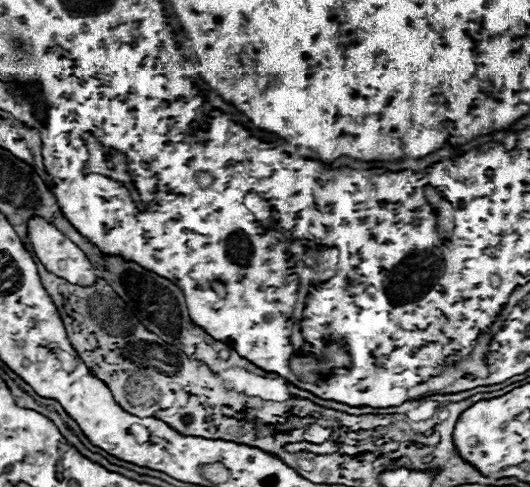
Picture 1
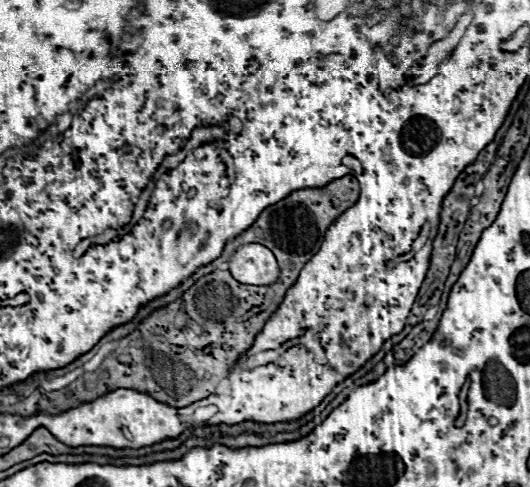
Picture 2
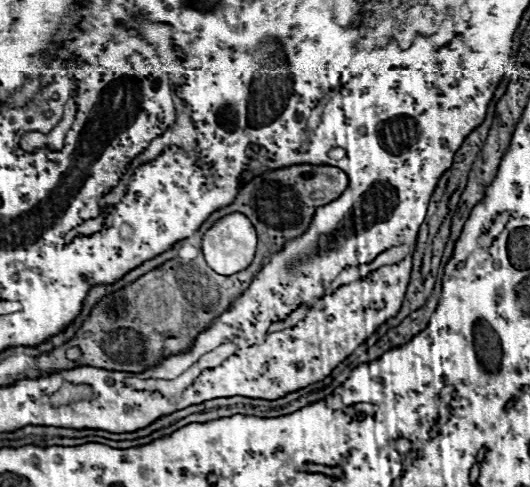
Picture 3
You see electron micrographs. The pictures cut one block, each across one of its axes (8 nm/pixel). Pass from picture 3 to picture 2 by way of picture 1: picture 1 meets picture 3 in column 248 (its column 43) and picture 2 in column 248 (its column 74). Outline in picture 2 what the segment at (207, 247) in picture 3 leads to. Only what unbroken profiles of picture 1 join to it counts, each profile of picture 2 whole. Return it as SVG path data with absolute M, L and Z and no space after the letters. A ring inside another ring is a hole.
M246 244L238 248L230 260L230 272L242 284L274 284L280 278L276 258L262 244Z

